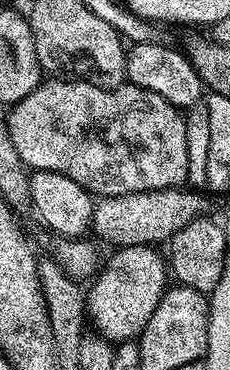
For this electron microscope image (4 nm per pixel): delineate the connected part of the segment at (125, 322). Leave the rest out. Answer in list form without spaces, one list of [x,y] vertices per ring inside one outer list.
[[[148,244],[118,247],[116,251],[96,273],[92,281],[93,289],[88,289],[87,312],[105,327],[103,330],[106,335],[120,342],[140,337],[147,322],[151,322],[151,314],[155,314],[155,308],[159,306],[165,289],[170,287],[171,269],[166,257],[162,253],[160,256],[157,253],[160,251]]]

